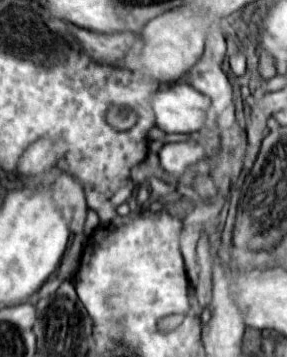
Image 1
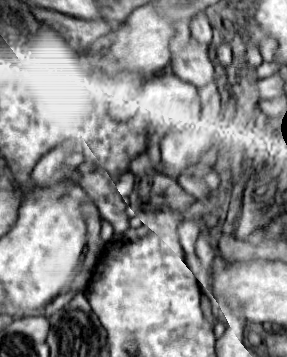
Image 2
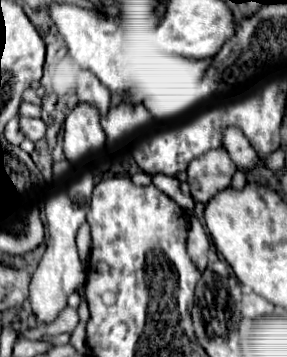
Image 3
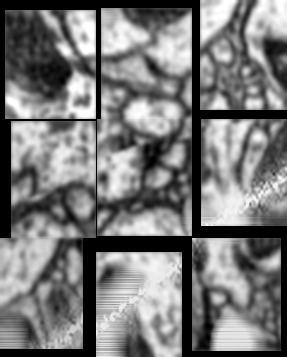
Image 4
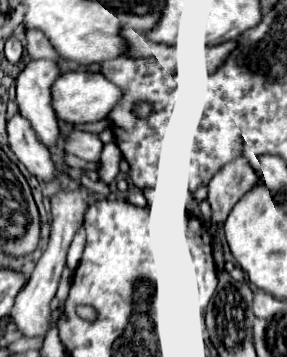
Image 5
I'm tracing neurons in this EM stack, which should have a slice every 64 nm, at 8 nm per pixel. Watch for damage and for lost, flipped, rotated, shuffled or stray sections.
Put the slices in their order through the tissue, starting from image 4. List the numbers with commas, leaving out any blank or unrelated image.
4, 3, 5, 1, 2

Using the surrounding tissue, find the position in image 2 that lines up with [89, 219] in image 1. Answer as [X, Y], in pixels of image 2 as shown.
[103, 231]

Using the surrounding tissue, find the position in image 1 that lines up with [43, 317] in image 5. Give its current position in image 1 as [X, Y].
[215, 327]

